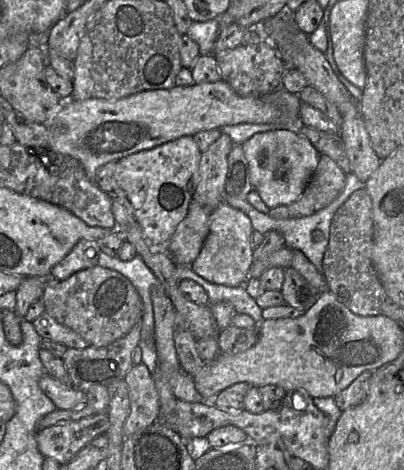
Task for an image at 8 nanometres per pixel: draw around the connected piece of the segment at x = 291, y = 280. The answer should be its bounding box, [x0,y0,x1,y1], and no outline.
[281,267,321,311]

